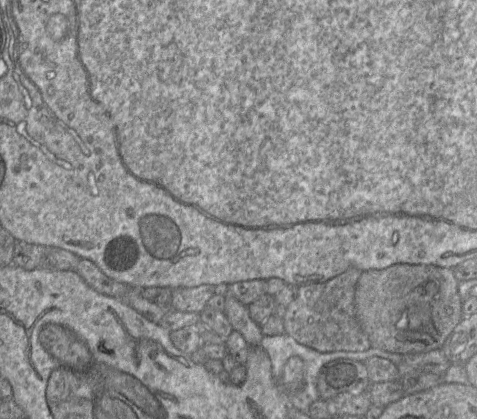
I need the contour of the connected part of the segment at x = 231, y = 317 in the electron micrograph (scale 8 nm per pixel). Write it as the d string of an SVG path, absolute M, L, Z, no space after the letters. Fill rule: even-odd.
M224 292L224 313L235 331L238 331L250 347L259 347L264 336L261 326L250 316L247 305L241 303L230 293Z

